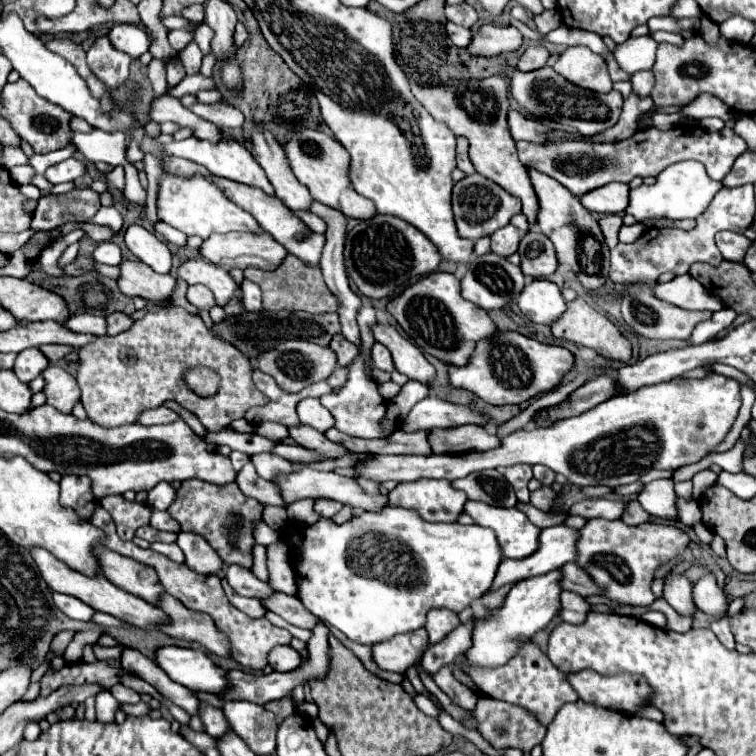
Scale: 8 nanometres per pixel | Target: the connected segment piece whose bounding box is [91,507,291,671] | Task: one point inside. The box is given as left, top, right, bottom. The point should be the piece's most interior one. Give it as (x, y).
(251, 639)

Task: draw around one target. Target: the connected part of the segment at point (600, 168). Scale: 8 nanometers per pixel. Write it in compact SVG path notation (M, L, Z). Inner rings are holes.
M727 125L725 129L711 133L701 127L677 127L669 131L643 129L633 137L617 143L587 143L587 141L563 141L557 145L539 147L537 143L517 141L519 161L525 167L535 167L545 175L551 175L563 183L573 195L581 197L597 187L603 187L613 181L629 183L633 177L657 177L663 169L673 163L695 159L701 161L711 179L721 181L733 167L735 159L747 151L745 141Z

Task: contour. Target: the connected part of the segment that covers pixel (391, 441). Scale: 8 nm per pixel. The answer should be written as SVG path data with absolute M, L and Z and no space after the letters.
M339 429L327 431L325 437L337 443L343 443L349 451L353 453L371 453L371 455L431 455L431 447L427 441L429 429L425 431L415 431L415 433L405 433L405 431L395 431L387 439L359 439L341 433Z

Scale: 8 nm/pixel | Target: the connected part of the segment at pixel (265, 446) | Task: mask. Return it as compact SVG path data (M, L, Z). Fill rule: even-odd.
M225 427L223 431L219 431L219 435L215 433L207 433L205 437L207 443L213 443L213 445L229 445L231 449L237 449L237 451L243 451L247 455L257 455L257 453L263 453L263 451L271 451L275 447L273 441L257 435L257 433L237 433L229 427Z

